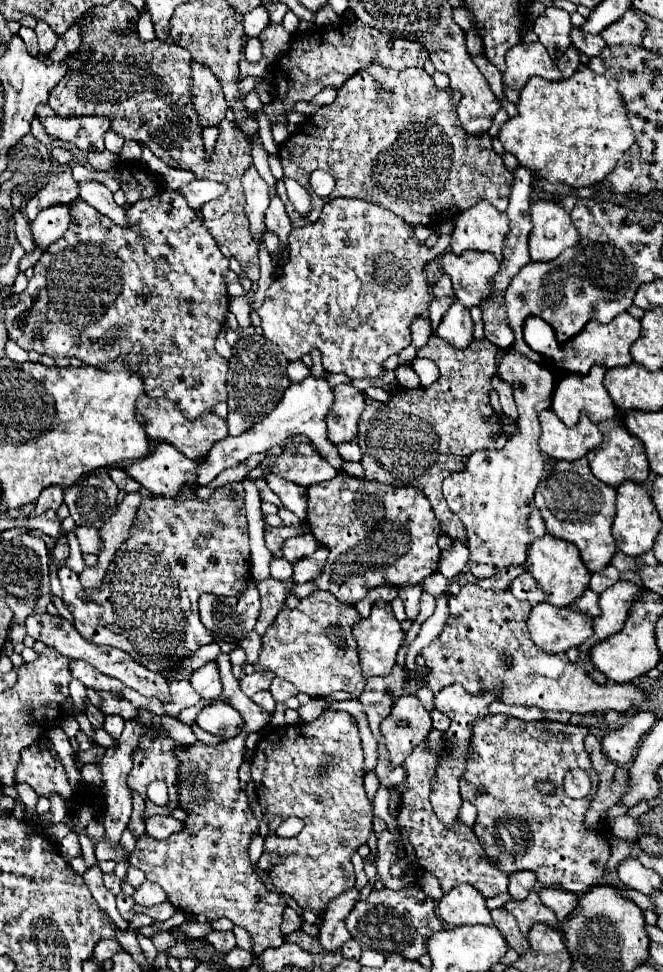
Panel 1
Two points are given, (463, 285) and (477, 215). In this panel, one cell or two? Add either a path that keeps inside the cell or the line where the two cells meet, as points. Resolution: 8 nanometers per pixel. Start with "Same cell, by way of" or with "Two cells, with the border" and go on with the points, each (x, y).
Two cells, with the border (449, 250), (457, 255), (465, 251), (492, 252), (501, 261)

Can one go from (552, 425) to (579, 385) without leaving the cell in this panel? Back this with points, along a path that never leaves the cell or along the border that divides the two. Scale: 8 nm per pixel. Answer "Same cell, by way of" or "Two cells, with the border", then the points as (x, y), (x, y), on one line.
Two cells, with the border (551, 409), (566, 426), (572, 427), (578, 424), (582, 418), (590, 419), (590, 422), (598, 425)

